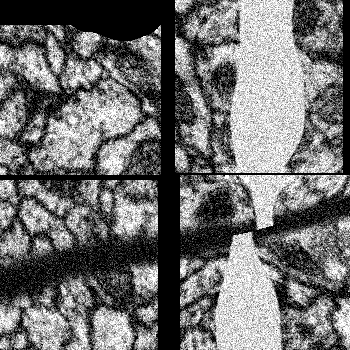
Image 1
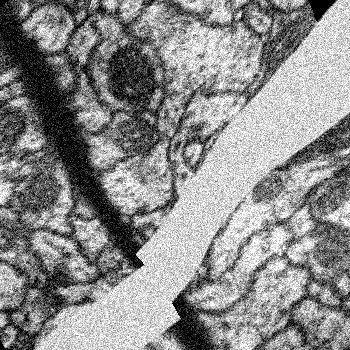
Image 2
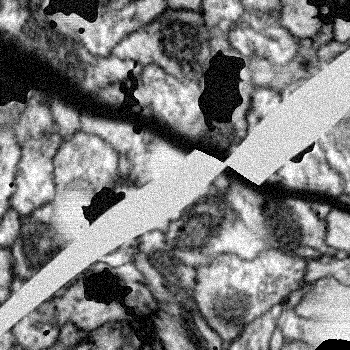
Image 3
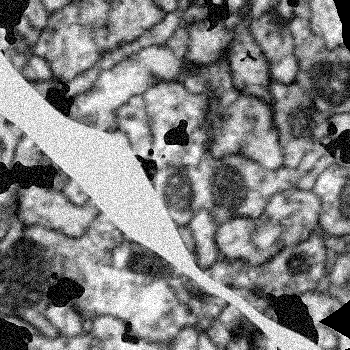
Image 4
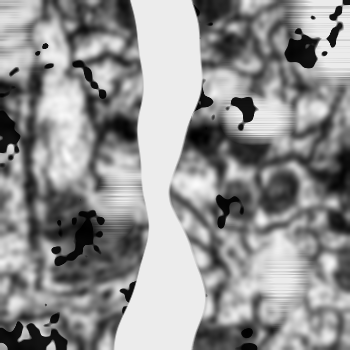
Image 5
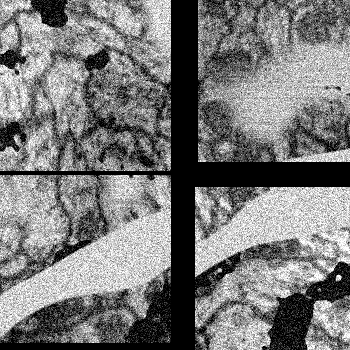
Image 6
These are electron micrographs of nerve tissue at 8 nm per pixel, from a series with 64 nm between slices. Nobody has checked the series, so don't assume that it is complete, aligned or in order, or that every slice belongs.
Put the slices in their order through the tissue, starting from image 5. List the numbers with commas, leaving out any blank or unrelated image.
5, 4, 2, 6, 1, 3

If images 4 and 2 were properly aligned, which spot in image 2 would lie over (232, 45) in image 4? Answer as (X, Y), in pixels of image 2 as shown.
(116, 256)

